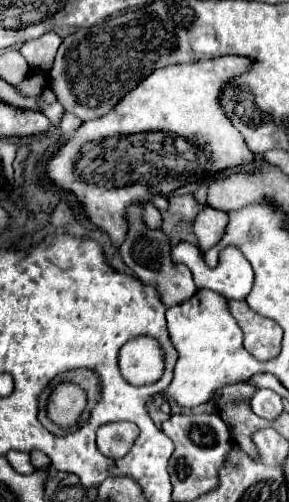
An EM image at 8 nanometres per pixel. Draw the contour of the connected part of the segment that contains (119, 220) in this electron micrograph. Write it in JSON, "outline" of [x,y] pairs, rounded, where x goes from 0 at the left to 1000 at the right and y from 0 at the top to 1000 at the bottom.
{"outline":[[[765,112],[737,120],[606,127],[536,139],[467,179],[453,179],[370,231],[287,243],[260,271],[176,315],[170,355],[204,375],[239,378],[273,394],[308,442],[363,458],[405,498],[426,486],[446,454],[439,414],[453,406],[495,406],[495,442],[509,446],[509,454],[550,454],[557,422],[529,406],[516,406],[529,386],[578,390],[585,382],[661,367],[661,347],[675,351],[675,359],[716,359],[744,347],[765,347],[772,339],[882,323],[882,311],[855,295],[834,263],[820,263],[799,239],[785,239],[758,207],[772,175],[813,151],[855,143],[869,127],[875,120],[848,112]]]}

